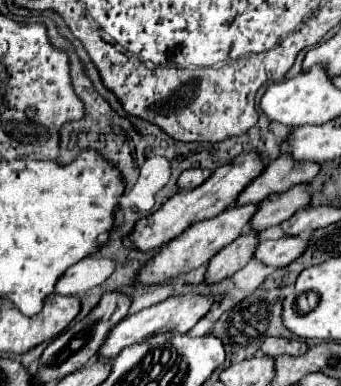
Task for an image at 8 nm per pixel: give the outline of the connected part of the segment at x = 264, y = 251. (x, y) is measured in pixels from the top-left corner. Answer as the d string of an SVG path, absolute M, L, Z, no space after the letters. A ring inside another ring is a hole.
M283 236L279 240L261 240L253 254L255 260L269 268L283 268L301 256L305 250L305 238L301 236Z

